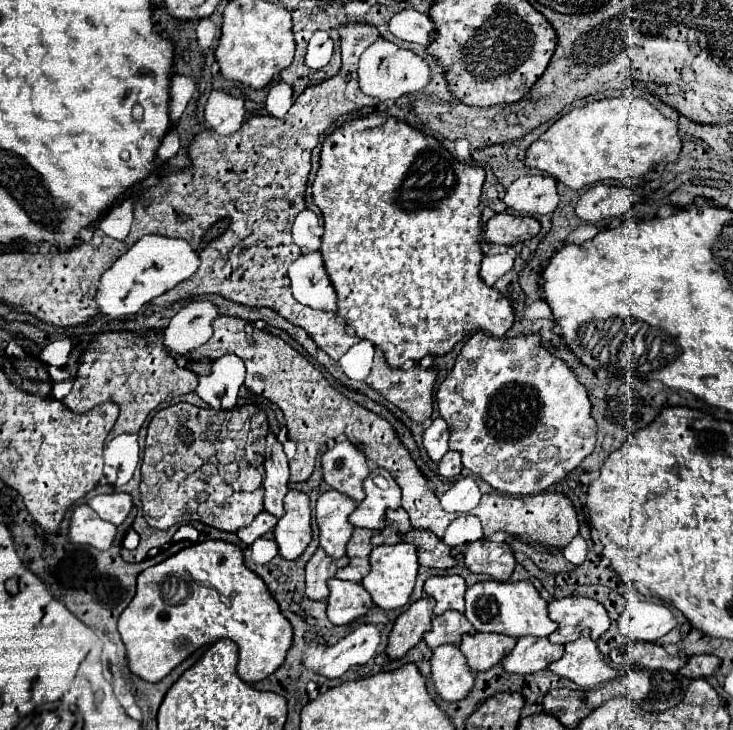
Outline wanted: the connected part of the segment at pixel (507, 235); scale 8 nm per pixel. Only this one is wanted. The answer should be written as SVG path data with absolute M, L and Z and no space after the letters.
M496 213L484 227L486 243L514 245L518 241L528 241L540 231L540 223L534 217L514 217L508 213Z

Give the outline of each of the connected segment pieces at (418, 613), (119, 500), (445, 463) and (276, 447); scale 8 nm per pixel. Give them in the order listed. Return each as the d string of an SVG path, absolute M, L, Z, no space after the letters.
M426 595L418 601L414 601L404 613L398 615L398 619L388 635L386 655L390 659L404 657L422 639L422 635L426 631L430 631L432 609L434 609L434 599L430 595Z
M110 493L110 495L96 495L88 501L88 505L104 519L114 525L120 525L130 509L132 509L132 497L128 493Z
M448 451L442 461L438 463L438 473L446 479L458 477L462 473L462 461L460 461L460 453L458 451Z
M270 431L266 437L266 461L264 461L264 509L276 517L284 515L282 499L288 493L288 459L282 443Z

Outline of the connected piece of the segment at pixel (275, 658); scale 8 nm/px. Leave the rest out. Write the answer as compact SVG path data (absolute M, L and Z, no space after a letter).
M226 541L196 543L142 571L138 575L134 601L130 601L118 619L118 631L126 645L130 671L150 683L166 677L178 663L182 663L202 645L214 643L222 637L232 639L238 645L238 677L246 683L256 683L282 665L292 643L292 625L280 613L278 603L272 599L268 587L244 565L242 549Z

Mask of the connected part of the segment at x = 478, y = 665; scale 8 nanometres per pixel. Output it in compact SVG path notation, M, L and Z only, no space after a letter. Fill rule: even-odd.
M476 633L462 637L460 651L464 653L468 667L474 673L490 669L500 663L504 655L508 655L516 645L514 637L498 635L498 633Z

